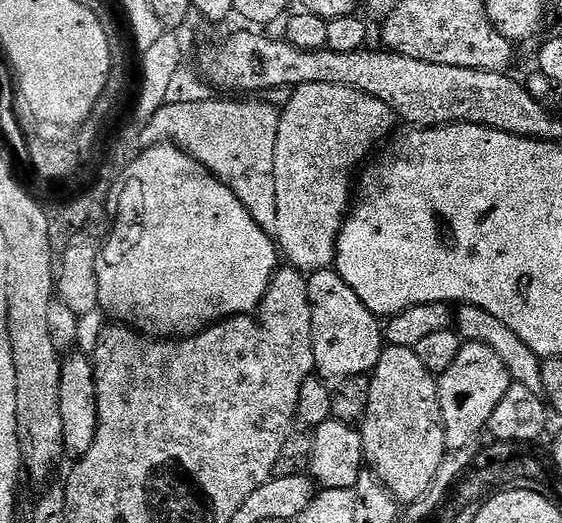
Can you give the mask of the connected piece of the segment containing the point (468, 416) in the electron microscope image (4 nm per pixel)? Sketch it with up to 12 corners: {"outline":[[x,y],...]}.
{"outline":[[481,342],[439,375],[449,451],[473,445],[512,375]]}

